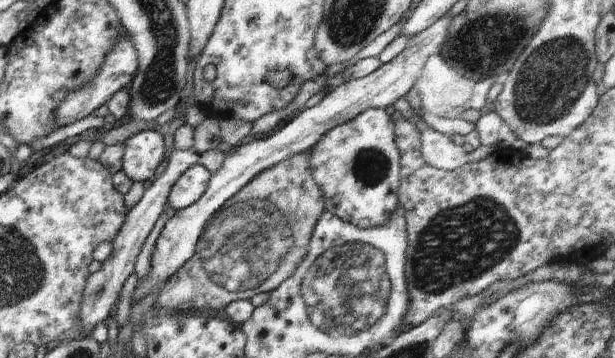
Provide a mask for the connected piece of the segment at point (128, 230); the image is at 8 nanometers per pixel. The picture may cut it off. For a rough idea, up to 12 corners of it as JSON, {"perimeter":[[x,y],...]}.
{"perimeter":[[174,150],[87,278],[79,328],[108,322],[175,182],[201,154]]}

